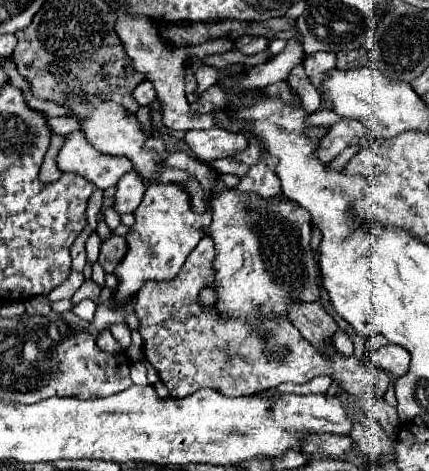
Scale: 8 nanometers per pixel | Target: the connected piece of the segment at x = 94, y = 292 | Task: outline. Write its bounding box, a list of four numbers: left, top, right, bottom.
[71,280,101,304]

